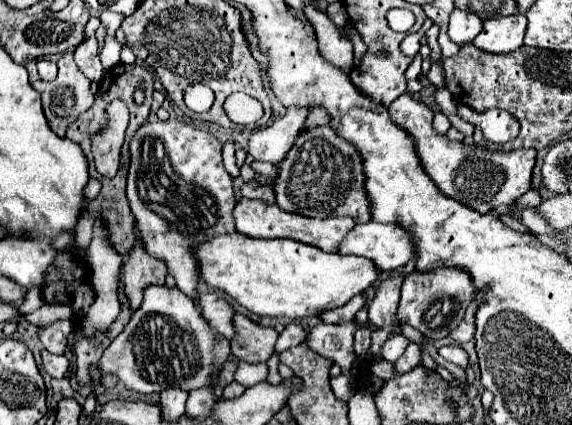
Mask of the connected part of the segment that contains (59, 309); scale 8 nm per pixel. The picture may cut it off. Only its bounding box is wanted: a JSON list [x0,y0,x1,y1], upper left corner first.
[24,305,70,325]

